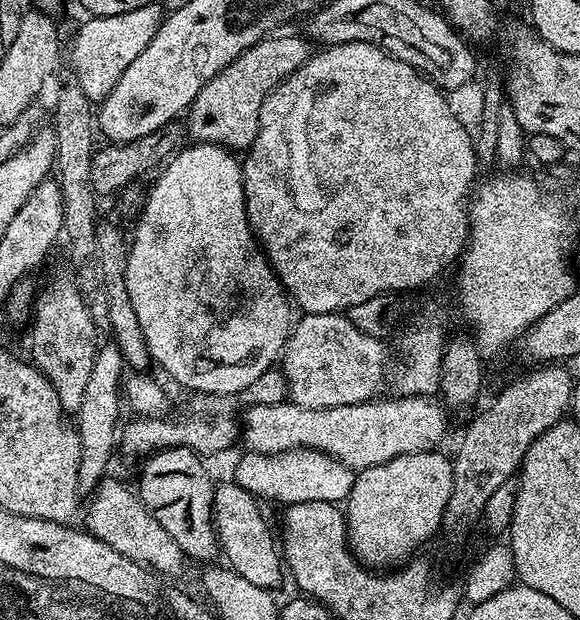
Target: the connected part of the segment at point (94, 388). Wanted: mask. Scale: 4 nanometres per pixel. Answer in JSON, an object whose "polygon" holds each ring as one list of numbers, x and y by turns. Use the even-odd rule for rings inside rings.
{"polygon":[[114,342,101,343,94,358,89,382,86,383,85,394,82,395,82,404,74,413,74,427,80,434,78,482,81,493,91,493,96,485,105,479,107,472,104,471,107,470,108,463,112,460,112,448,114,452,117,447,118,425,121,423,122,377,125,372,126,365,118,346],[116,423,118,423,117,428]]}

